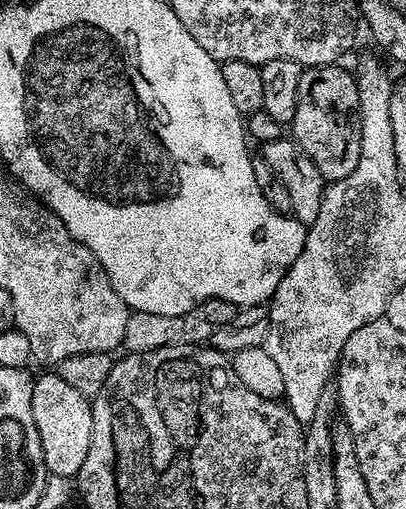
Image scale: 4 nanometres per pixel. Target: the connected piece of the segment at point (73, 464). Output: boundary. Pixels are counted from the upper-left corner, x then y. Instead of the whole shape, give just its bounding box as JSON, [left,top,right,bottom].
[32,373,92,480]

